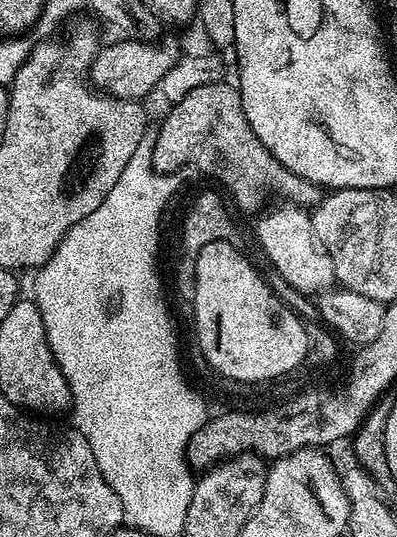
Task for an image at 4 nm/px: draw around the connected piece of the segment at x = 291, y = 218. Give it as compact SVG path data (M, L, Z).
M279 203L276 209L269 209L258 218L255 233L259 236L260 247L283 276L284 283L292 285L299 293L312 295L332 288L336 284L333 259L329 259L329 251L325 251L321 239L317 239L317 231L313 231L310 212L302 205L290 203Z

